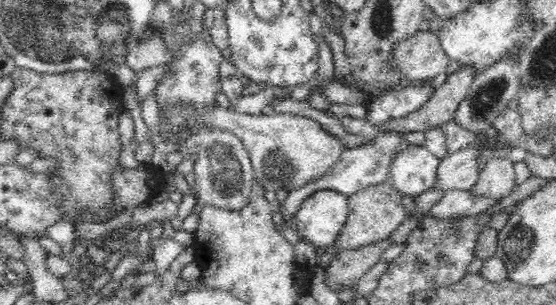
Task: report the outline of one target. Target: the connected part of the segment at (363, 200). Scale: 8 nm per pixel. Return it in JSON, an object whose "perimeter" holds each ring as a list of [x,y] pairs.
{"perimeter":[[[391,181],[374,184],[348,196],[350,212],[345,226],[339,232],[339,240],[335,240],[333,246],[316,249],[317,266],[327,269],[334,258],[341,251],[357,249],[375,242],[379,242],[391,236],[399,225],[406,219],[408,213],[401,203],[402,194],[395,189]]]}

